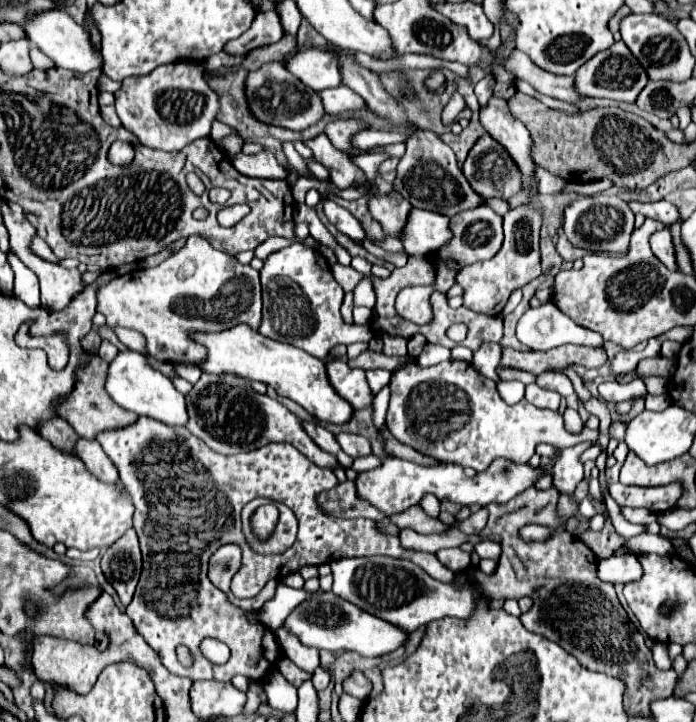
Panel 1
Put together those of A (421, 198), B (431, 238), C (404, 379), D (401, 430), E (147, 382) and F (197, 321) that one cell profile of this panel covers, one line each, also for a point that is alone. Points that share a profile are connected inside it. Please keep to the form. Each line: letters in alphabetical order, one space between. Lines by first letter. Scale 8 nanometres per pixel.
A
B
C D
E
F

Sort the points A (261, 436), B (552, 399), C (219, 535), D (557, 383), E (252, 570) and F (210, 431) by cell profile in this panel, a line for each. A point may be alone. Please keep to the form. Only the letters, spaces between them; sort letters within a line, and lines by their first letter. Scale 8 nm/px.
A F
B
C E
D

